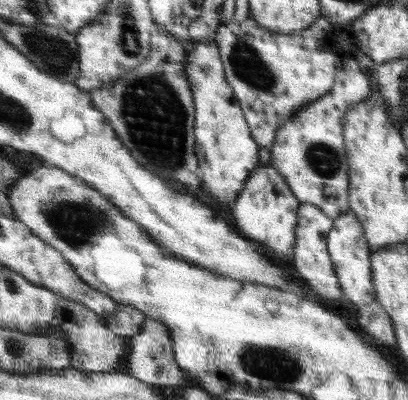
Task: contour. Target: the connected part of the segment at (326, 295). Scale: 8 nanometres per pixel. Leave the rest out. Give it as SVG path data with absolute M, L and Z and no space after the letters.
M303 203L298 210L299 224L296 232L296 242L294 250L294 266L300 273L300 278L312 288L312 292L318 298L326 300L336 300L340 296L341 286L334 272L334 266L329 258L327 249L327 236L333 227L333 218L330 218L320 207L312 203Z

